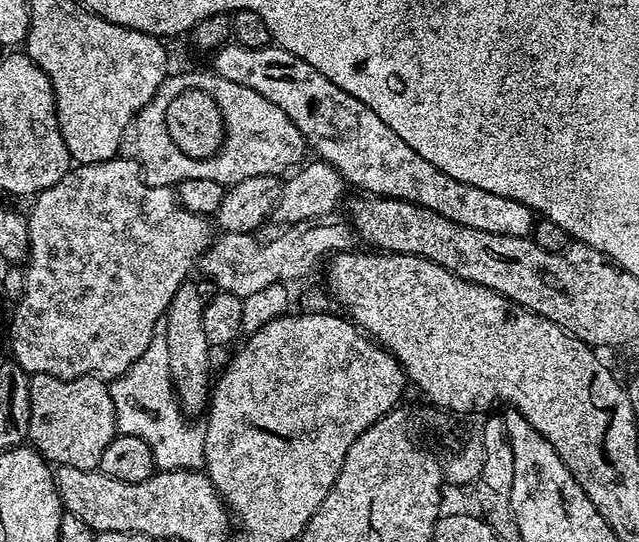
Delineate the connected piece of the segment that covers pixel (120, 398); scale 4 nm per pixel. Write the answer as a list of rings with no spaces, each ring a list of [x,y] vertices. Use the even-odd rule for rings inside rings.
[[[157,331],[145,347],[145,355],[129,367],[119,377],[110,382],[111,398],[115,408],[115,424],[119,433],[137,435],[145,439],[153,451],[156,470],[204,468],[205,429],[202,424],[194,425],[194,420],[179,408],[175,397],[173,379],[169,371],[169,343],[167,334]]]

